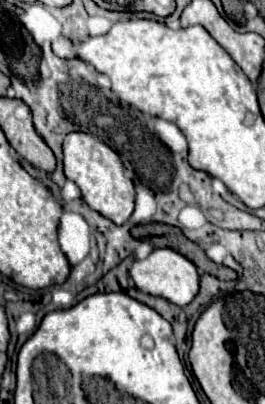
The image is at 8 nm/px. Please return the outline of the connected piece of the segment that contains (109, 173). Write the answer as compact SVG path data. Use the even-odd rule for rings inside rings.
M72 132L64 140L64 174L82 190L82 200L114 224L124 224L134 210L134 184L124 176L118 154L92 134Z

